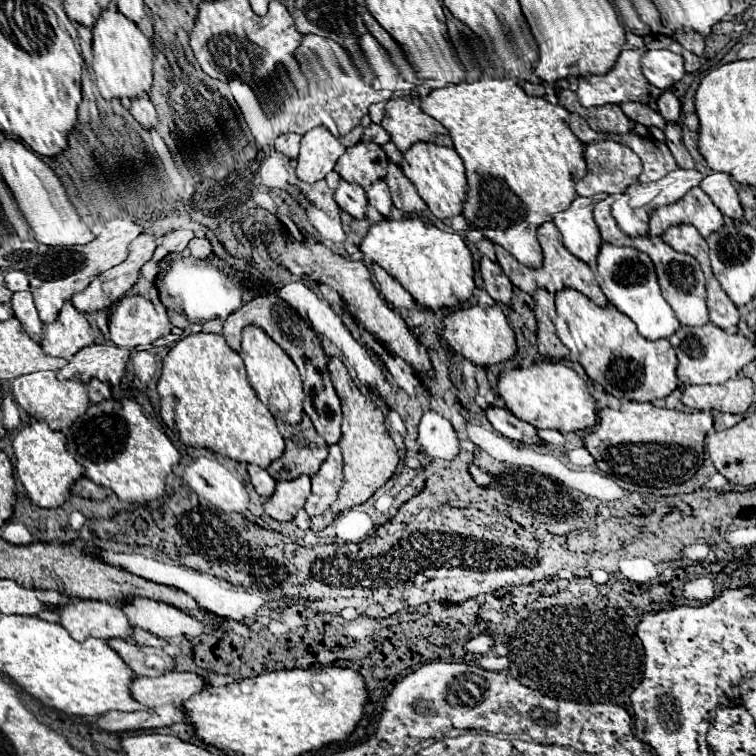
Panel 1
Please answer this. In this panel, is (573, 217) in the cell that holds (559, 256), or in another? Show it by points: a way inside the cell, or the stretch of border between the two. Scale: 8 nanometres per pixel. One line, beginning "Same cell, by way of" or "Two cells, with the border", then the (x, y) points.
Two cells, with the border (553, 221), (562, 235), (564, 246), (576, 258), (586, 262), (592, 270), (596, 271)

